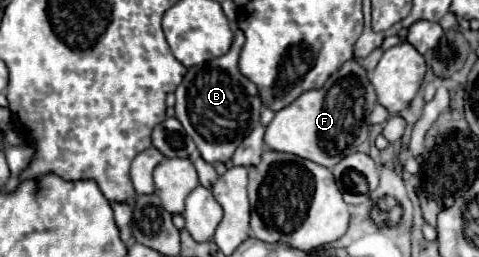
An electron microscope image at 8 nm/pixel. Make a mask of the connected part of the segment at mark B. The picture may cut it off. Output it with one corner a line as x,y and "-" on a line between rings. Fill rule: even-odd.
242,30
234,32
234,42
224,56
212,58
202,66
192,66
176,88
176,118
182,122
186,134
196,142
202,158
210,164
226,162
242,138
258,124
262,100
254,82
238,70
238,56
244,44

